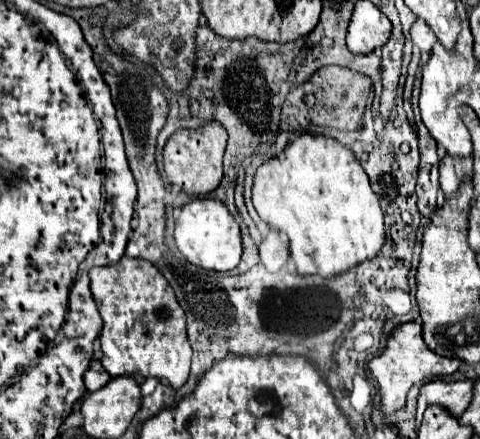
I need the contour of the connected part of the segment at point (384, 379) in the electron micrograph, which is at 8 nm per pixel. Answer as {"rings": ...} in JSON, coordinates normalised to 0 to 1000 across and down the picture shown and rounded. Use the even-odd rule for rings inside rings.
{"rings":[[[865,727],[865,731],[848,731],[840,740],[827,740],[815,754],[815,763],[806,768],[806,786],[802,786],[798,804],[777,813],[765,836],[769,836],[773,854],[785,863],[785,872],[790,872],[798,941],[815,945],[815,941],[844,927],[848,895],[865,872],[948,850],[952,836],[956,836],[956,818],[915,813],[910,804],[890,795],[890,786],[885,786],[885,777],[877,768],[877,736],[873,736],[873,727]]]}

